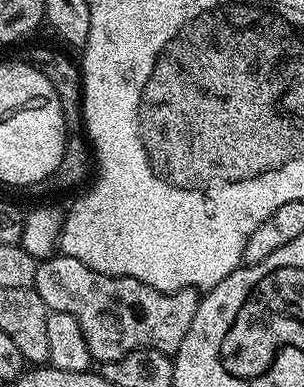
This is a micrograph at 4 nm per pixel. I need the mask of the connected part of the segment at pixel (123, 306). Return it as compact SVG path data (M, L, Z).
M54 253L38 262L32 287L39 293L39 297L43 297L50 311L71 313L71 317L79 321L79 329L83 329L83 341L87 341L87 349L91 353L93 363L97 365L119 361L119 357L127 357L127 353L135 349L177 352L183 337L187 337L187 329L191 329L191 321L195 321L199 302L196 290L160 291L135 277L99 273L83 265L83 261L75 261L75 257L60 253Z

